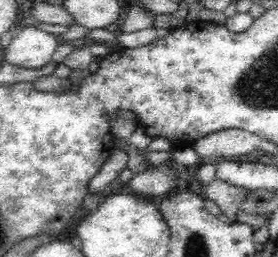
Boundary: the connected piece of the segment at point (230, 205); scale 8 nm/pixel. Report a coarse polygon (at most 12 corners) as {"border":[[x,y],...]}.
{"border":[[217,177],[206,185],[207,198],[232,223],[240,221],[238,205],[245,195]]}

